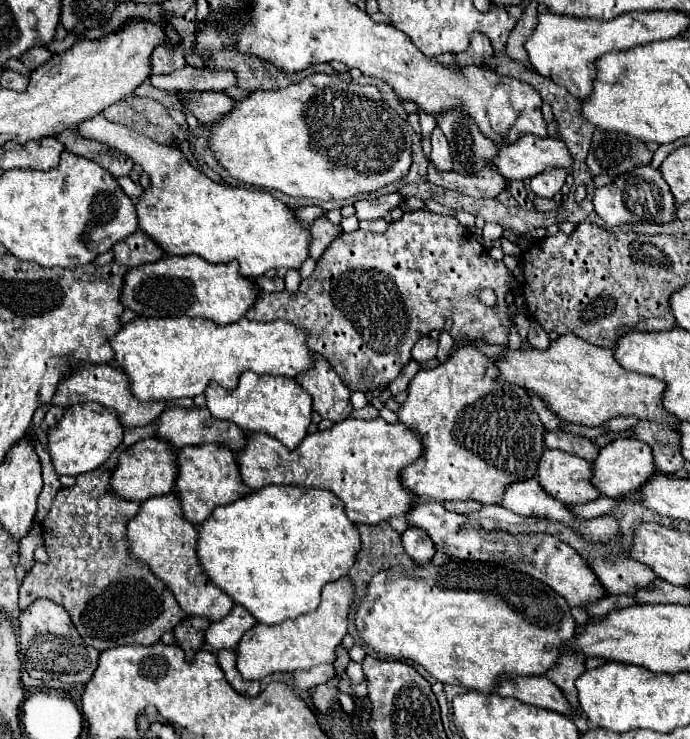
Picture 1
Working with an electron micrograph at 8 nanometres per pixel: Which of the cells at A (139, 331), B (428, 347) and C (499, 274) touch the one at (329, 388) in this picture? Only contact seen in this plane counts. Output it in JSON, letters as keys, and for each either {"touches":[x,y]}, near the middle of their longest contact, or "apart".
{"A":{"touches":[308,369]},"B":"apart","C":{"touches":[335,371]}}

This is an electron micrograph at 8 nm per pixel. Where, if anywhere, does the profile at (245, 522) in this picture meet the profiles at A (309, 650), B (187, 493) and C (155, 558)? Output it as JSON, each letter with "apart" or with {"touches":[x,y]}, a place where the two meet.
{"A":{"touches":[310,611]},"B":{"touches":[222,505]},"C":{"touches":[205,571]}}

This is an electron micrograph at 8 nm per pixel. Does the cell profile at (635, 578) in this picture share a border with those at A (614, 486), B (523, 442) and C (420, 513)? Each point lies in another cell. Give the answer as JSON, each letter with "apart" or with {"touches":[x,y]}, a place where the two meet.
{"A":"apart","B":"apart","C":{"touches":[597,577]}}

